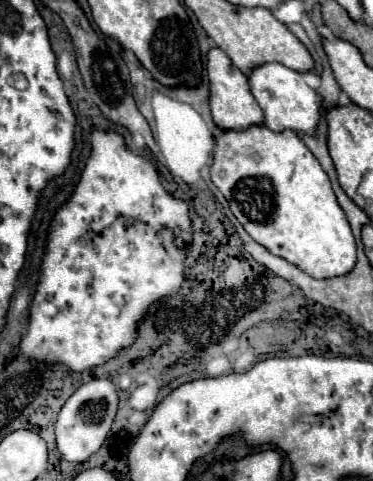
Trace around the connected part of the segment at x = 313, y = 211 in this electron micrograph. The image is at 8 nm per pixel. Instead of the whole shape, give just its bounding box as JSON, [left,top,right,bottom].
[211,124,357,278]

